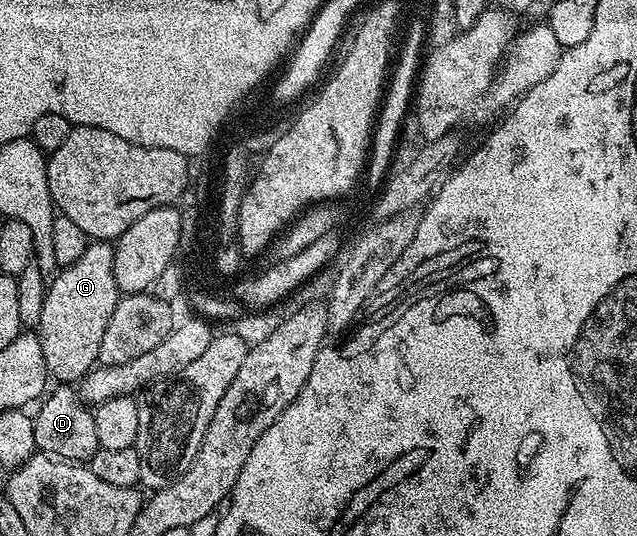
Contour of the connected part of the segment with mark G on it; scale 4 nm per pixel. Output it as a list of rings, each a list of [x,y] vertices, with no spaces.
[[[110,242],[87,243],[84,254],[80,254],[76,262],[65,265],[45,289],[36,335],[47,373],[58,379],[55,381],[81,381],[98,364],[100,342],[120,297],[113,274],[114,250],[115,245]]]

